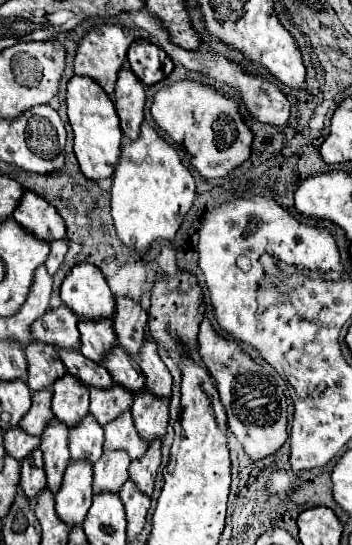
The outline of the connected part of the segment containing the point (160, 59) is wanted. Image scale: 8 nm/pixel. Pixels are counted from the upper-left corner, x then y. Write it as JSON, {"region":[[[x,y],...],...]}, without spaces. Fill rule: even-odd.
{"region":[[[136,40],[130,46],[128,62],[132,72],[144,86],[154,86],[166,80],[174,68],[168,54],[164,50],[158,50],[158,46],[146,40]]]}

